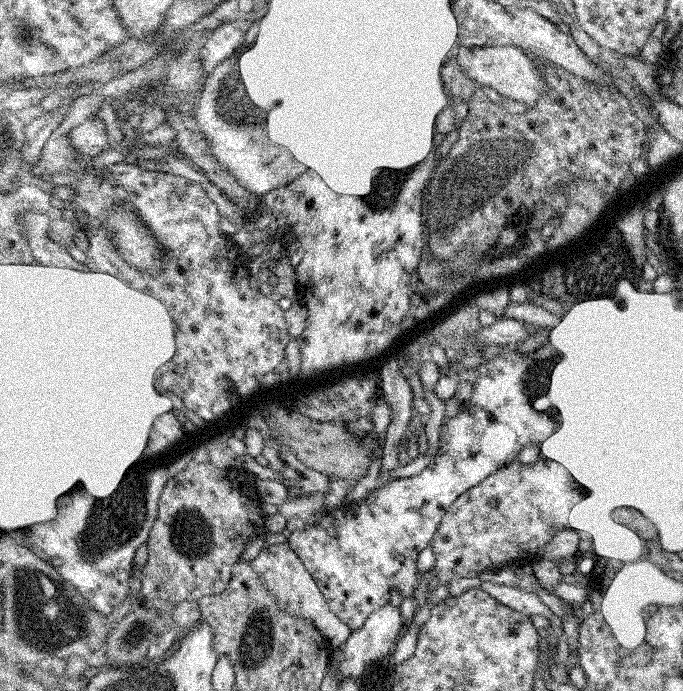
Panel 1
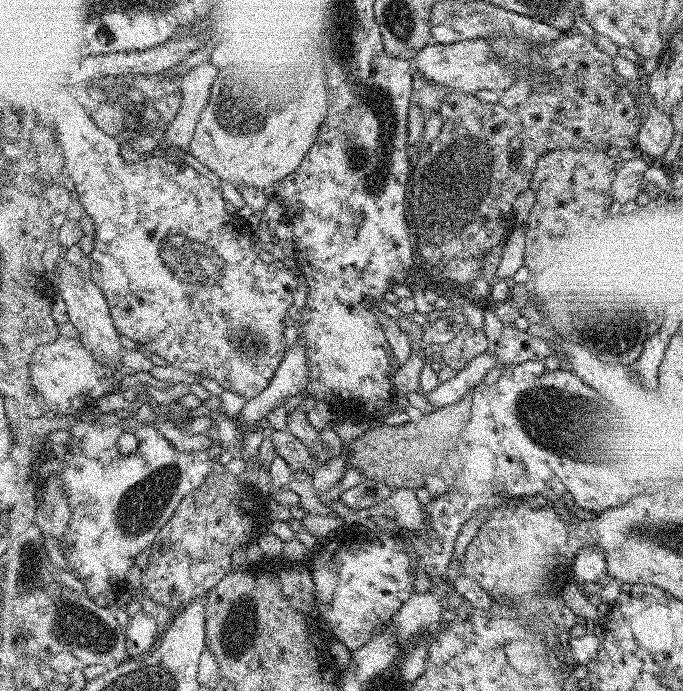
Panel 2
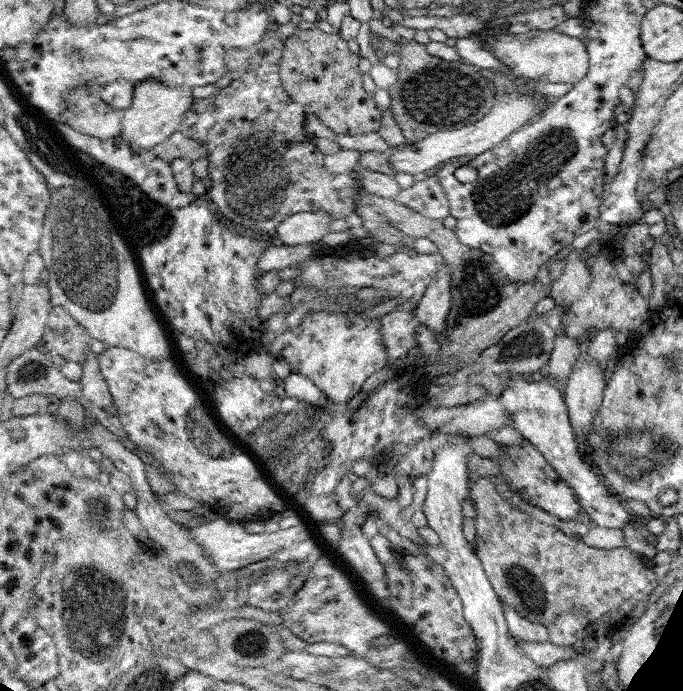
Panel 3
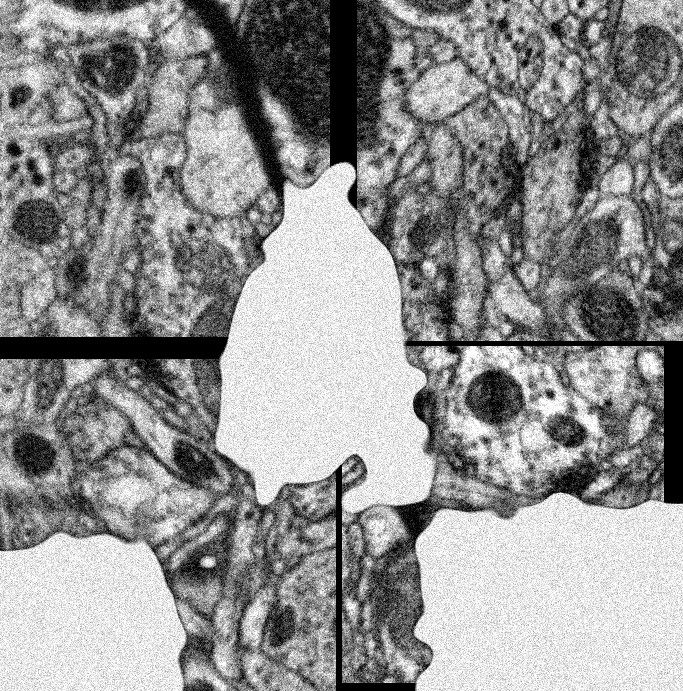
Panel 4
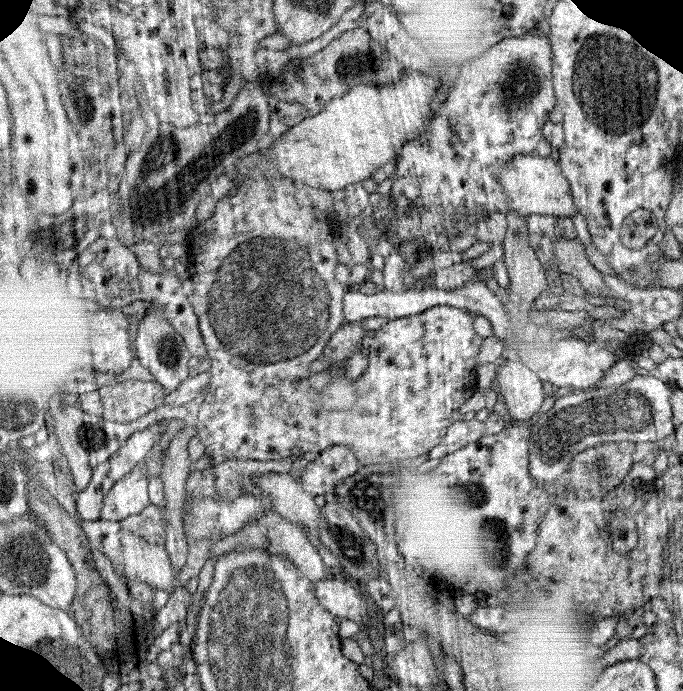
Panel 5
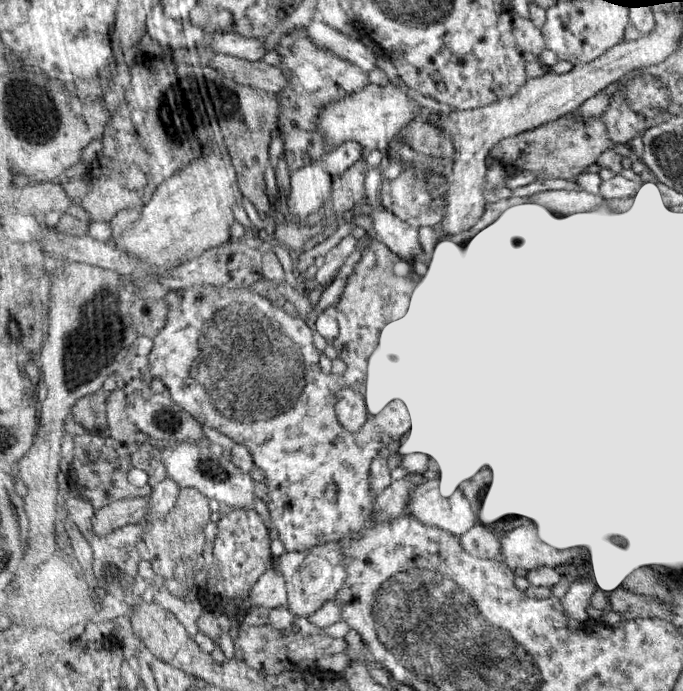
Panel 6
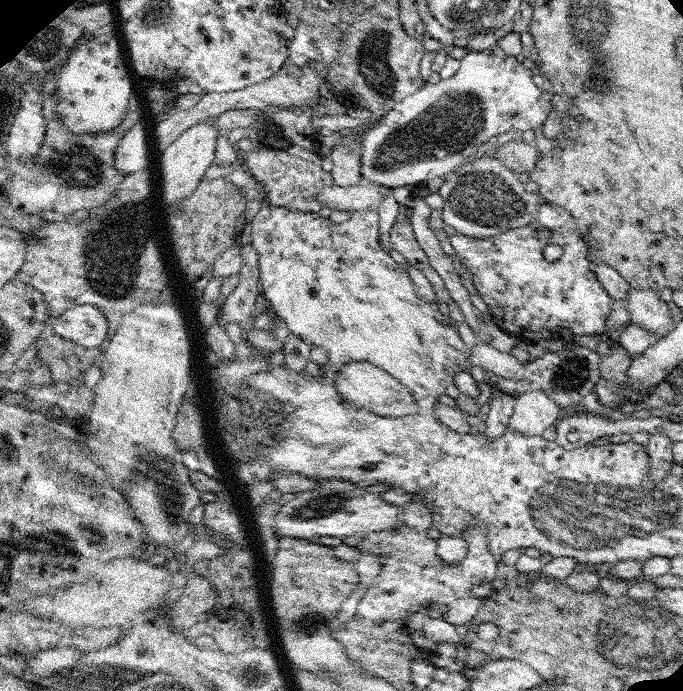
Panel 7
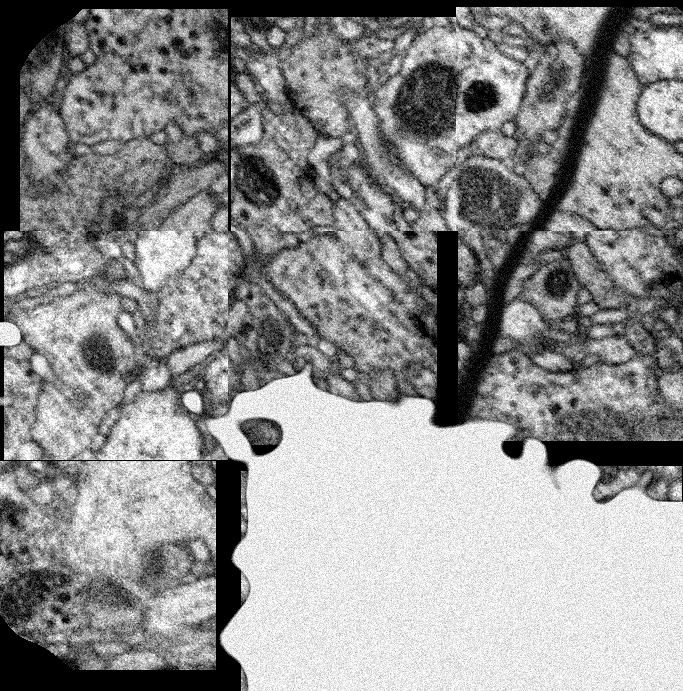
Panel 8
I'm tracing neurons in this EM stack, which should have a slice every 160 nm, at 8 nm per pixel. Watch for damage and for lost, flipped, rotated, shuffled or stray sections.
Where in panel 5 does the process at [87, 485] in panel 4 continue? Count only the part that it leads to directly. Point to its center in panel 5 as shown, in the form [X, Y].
[99, 341]

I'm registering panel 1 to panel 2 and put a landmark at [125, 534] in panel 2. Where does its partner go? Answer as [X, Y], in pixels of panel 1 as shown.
[119, 529]

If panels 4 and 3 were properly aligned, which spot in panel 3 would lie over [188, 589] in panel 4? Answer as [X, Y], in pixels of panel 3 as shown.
[446, 638]

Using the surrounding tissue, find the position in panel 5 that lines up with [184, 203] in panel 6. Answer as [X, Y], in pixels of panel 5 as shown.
[298, 144]

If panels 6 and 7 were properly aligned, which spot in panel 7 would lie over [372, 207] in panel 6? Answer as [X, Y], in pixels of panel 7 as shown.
[267, 185]

